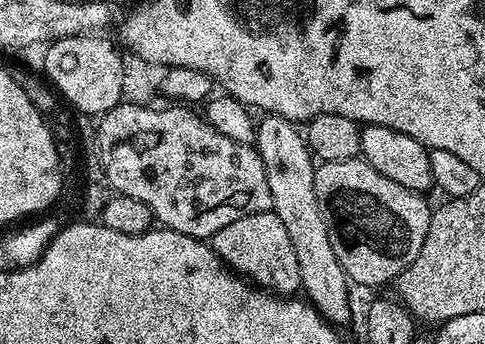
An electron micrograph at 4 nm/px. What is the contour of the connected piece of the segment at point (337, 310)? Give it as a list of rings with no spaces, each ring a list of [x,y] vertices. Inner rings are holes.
[[[269,113],[263,114],[261,118],[256,123],[256,150],[260,161],[264,161],[268,189],[272,189],[272,209],[276,217],[284,221],[284,230],[292,241],[292,249],[296,249],[301,290],[326,320],[343,325],[350,319],[352,284],[336,257],[336,249],[332,249],[332,241],[328,241],[328,225],[324,225],[324,217],[316,201],[316,156],[310,150],[305,134],[290,120]]]

